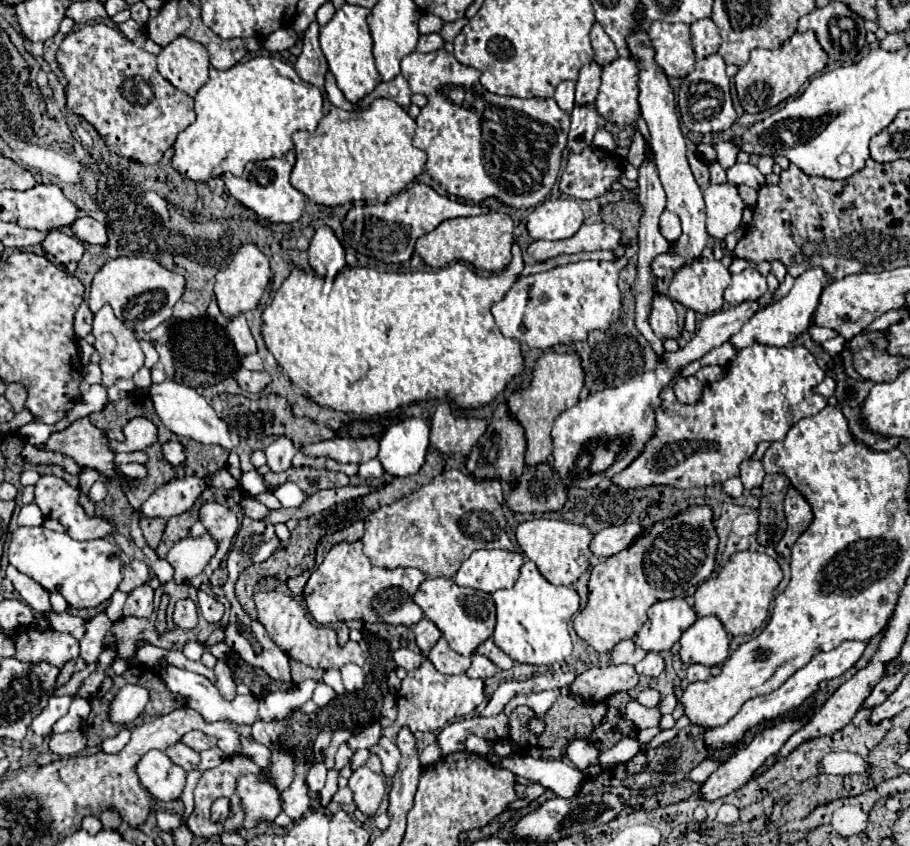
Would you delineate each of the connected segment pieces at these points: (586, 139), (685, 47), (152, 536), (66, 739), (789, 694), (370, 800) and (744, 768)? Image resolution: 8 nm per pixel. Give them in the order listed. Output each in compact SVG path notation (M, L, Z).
M594 105L574 107L572 125L568 133L568 151L582 151L592 145L592 137L598 129L598 113Z
M654 21L648 29L654 61L668 79L682 79L694 71L694 51L690 43L690 27L684 23Z
M142 517L140 529L142 529L142 535L144 535L146 543L148 543L152 549L158 547L158 543L160 543L160 539L162 539L162 533L164 533L164 527L166 527L166 521L160 519L160 517L158 517L158 519L152 519L152 521L148 521L146 517Z
M68 731L50 737L50 751L60 757L78 755L86 747L86 733L84 731Z
M844 641L840 643L840 647L832 649L832 651L820 651L818 655L812 657L812 661L808 665L804 665L802 669L798 669L794 675L790 675L776 691L768 693L768 695L760 695L760 697L754 697L750 699L750 703L744 703L744 707L740 709L740 713L730 719L726 725L722 727L716 727L716 729L708 729L704 733L704 745L706 749L726 749L738 741L742 741L744 733L764 721L772 721L780 715L786 715L786 713L792 713L794 709L798 709L808 697L812 697L820 685L820 681L826 681L826 679L834 679L834 677L840 677L842 673L846 673L862 655L866 643L862 641Z
M358 767L348 777L348 787L354 793L354 803L364 815L374 815L378 811L378 805L384 795L384 775L376 775L374 771L368 771L368 767Z
M802 717L802 719L784 719L782 723L778 723L778 725L770 727L770 729L766 729L762 735L756 735L750 745L746 745L744 749L738 749L736 755L732 755L726 763L722 763L722 765L710 775L710 779L700 787L700 797L706 799L706 801L716 801L716 799L726 797L726 795L734 793L736 789L744 787L744 785L752 779L754 771L756 771L770 755L776 755L776 753L780 751L780 747L786 743L786 739L788 739L794 731L798 731L806 721L808 721L808 717Z

